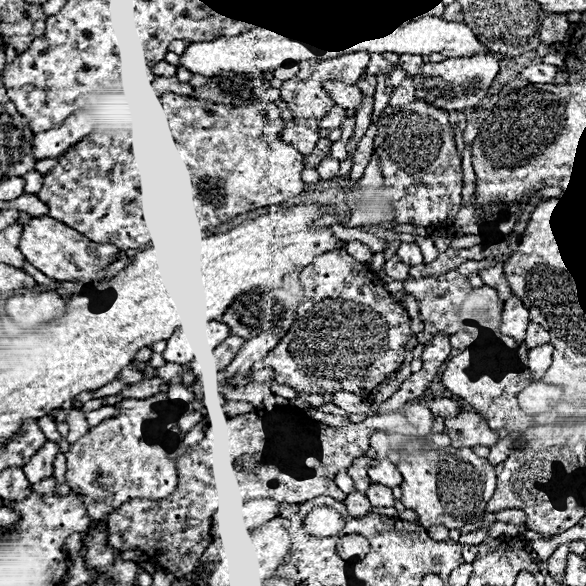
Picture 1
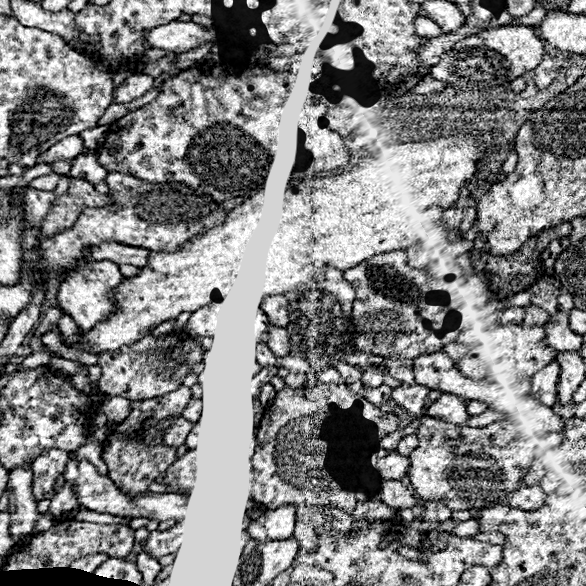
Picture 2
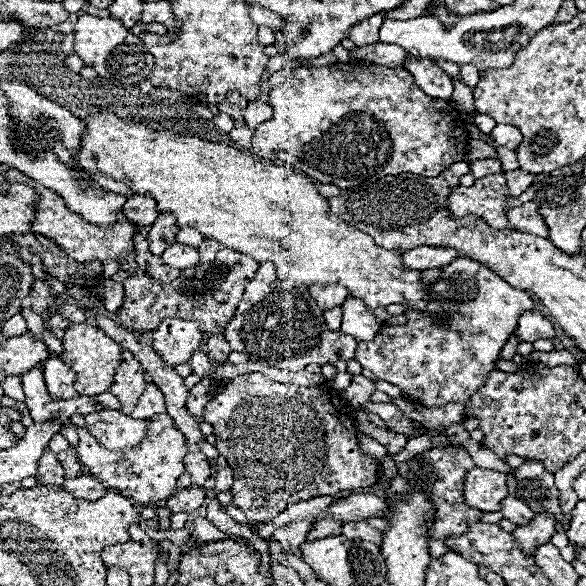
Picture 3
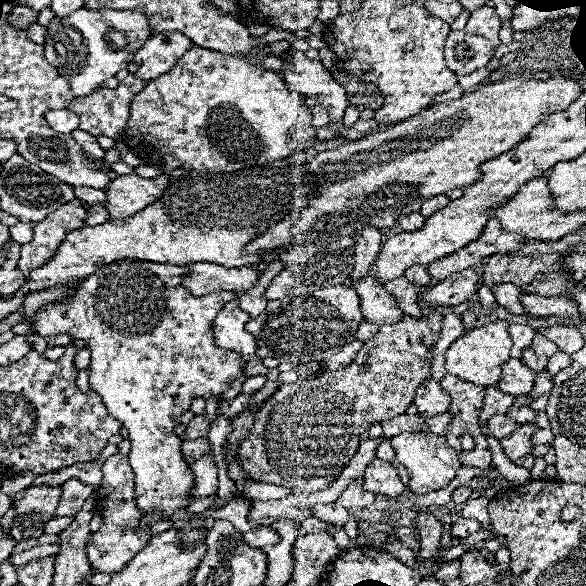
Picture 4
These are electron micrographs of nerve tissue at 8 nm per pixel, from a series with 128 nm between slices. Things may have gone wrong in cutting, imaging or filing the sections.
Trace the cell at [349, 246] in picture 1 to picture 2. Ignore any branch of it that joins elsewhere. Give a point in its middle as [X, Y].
[418, 260]

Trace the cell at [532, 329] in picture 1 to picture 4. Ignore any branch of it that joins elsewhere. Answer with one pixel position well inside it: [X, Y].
[567, 339]

